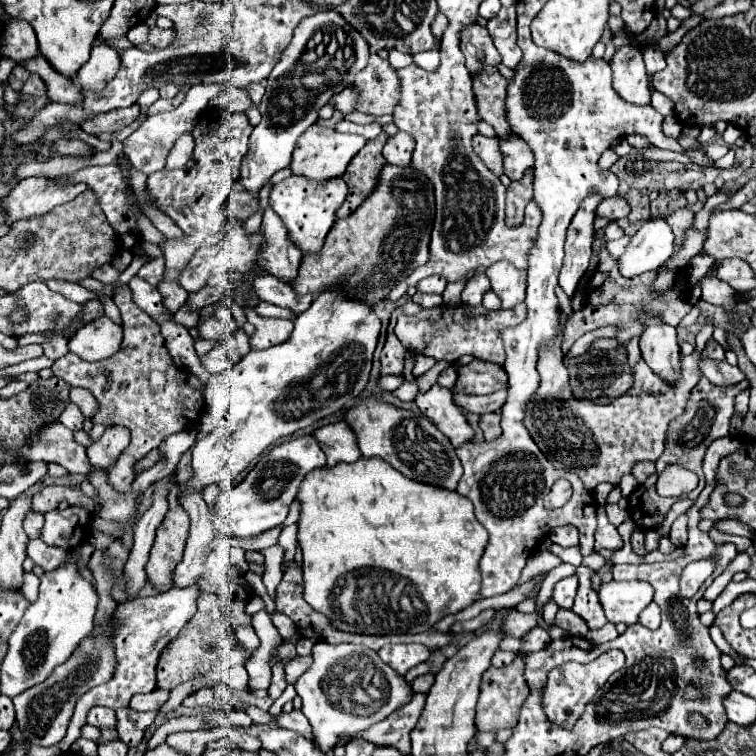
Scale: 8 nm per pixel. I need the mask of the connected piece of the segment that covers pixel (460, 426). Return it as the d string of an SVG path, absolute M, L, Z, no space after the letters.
M434 385L428 393L416 397L416 405L426 415L438 431L442 431L452 447L460 447L462 443L472 441L474 429L468 425L460 407L452 401L452 391L440 385Z

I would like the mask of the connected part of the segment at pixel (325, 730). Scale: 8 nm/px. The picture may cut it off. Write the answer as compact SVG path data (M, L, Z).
M320 641L314 645L312 657L310 669L294 683L294 689L302 699L302 711L314 729L316 745L322 753L332 751L338 739L386 719L398 707L410 703L414 695L410 683L364 645L330 645Z

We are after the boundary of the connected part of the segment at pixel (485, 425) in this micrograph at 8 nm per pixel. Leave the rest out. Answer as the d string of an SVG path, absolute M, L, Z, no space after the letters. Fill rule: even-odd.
M486 413L480 417L480 429L484 431L486 441L494 441L498 435L502 435L500 427L500 415L498 413Z

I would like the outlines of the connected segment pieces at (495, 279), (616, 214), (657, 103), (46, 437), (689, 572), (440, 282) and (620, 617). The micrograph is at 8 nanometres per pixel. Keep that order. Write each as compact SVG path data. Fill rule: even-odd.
M494 263L486 269L492 281L492 289L502 299L502 307L514 307L526 297L526 271L518 271L512 263Z
M610 197L610 199L604 199L600 205L598 205L598 215L600 217L608 217L608 219L620 219L620 217L626 217L628 211L630 211L630 205L620 199L620 197Z
M660 91L652 93L652 105L662 113L662 115L672 115L674 113L674 101L662 95Z
M52 423L50 427L34 433L28 439L28 445L20 449L20 455L28 461L60 463L70 473L88 475L92 471L92 463L86 459L86 447L76 443L72 431L62 423Z
M702 559L702 561L694 561L690 563L680 577L680 589L684 597L692 597L698 587L712 575L714 571L714 561L712 559Z
M432 275L432 277L422 279L416 287L418 287L418 291L422 293L442 294L442 291L446 289L446 283L448 283L448 281L446 281L442 275Z
M610 581L596 591L610 623L638 623L638 617L652 601L652 587L646 581Z

